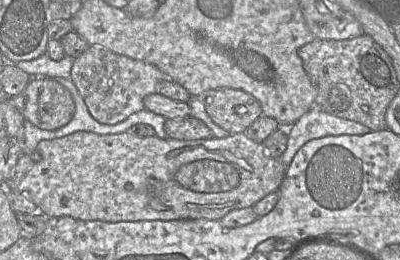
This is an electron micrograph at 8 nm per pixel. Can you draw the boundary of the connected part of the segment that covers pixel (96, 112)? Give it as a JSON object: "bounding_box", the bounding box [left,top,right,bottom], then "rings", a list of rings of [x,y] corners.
{"bounding_box":[70,46,168,125],"rings":[[[89,46],[82,55],[73,59],[70,79],[90,115],[101,124],[115,125],[145,109],[144,98],[157,93],[157,83],[168,78],[152,64],[113,53],[100,46]]]}

